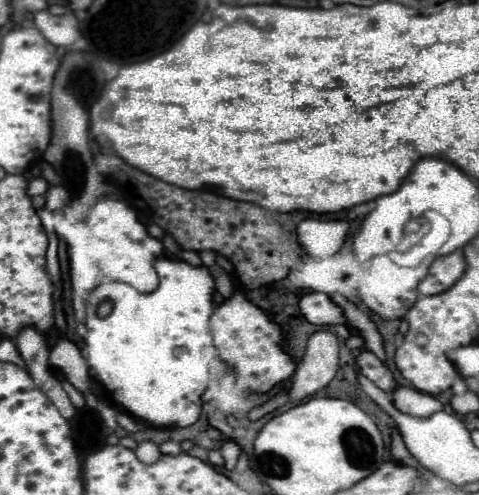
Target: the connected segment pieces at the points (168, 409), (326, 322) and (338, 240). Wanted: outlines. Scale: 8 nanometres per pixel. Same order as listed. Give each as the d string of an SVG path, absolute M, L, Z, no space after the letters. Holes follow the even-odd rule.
M160 258L156 262L156 272L160 276L160 286L152 294L142 294L136 288L122 282L102 282L88 296L86 304L86 360L90 368L96 372L100 382L112 390L126 412L136 418L148 420L154 426L190 426L198 420L202 408L202 392L208 386L210 378L210 360L214 356L212 334L208 326L208 318L214 310L212 294L214 294L214 278L208 268L194 268L184 260ZM112 298L112 314L106 318L96 316L96 308L102 300Z
M306 294L300 300L300 312L308 318L308 322L318 326L332 326L332 324L346 324L344 312L338 304L332 302L328 294Z
M306 218L296 226L298 244L310 258L330 258L342 248L348 228L346 220Z

